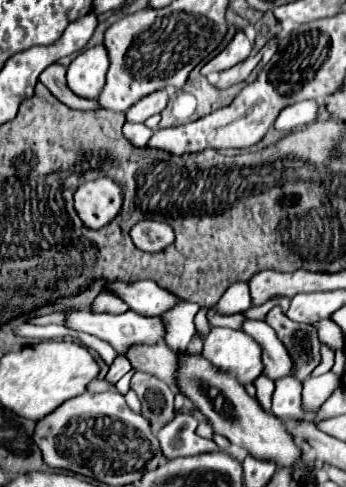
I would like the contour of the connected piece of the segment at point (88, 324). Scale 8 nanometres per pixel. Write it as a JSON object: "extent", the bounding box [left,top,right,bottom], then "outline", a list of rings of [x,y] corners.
{"extent":[64,310,164,354],"outline":[[[74,310],[74,312],[66,314],[64,326],[70,330],[86,332],[100,340],[110,342],[118,354],[124,354],[132,344],[158,344],[164,338],[164,324],[160,318],[158,320],[148,318],[148,316],[136,314],[132,310],[128,310],[124,314],[96,314],[92,310]]]}

